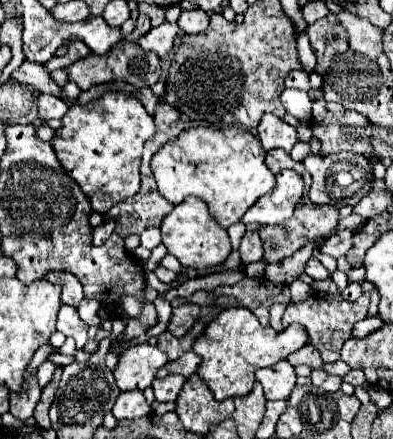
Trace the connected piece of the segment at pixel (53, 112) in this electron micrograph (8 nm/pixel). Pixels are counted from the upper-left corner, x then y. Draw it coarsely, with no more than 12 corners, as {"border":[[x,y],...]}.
{"border":[[41,96],[39,118],[63,118],[69,110],[61,98]]}

